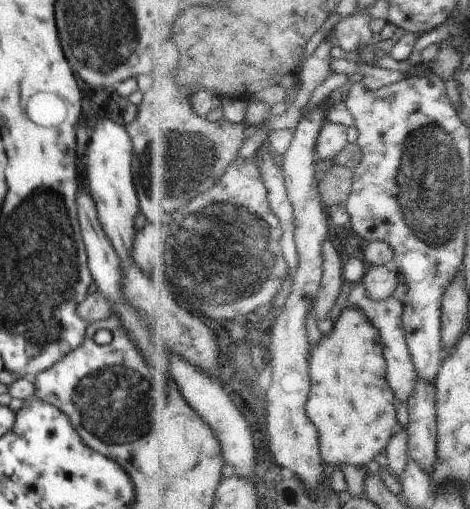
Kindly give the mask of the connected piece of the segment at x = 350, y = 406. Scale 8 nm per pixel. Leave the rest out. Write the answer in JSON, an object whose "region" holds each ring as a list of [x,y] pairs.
{"region":[[[347,306],[331,336],[322,336],[312,351],[309,418],[321,434],[322,455],[330,469],[349,464],[369,466],[387,451],[400,427],[398,398],[389,384],[388,358],[381,332],[359,306]]]}

